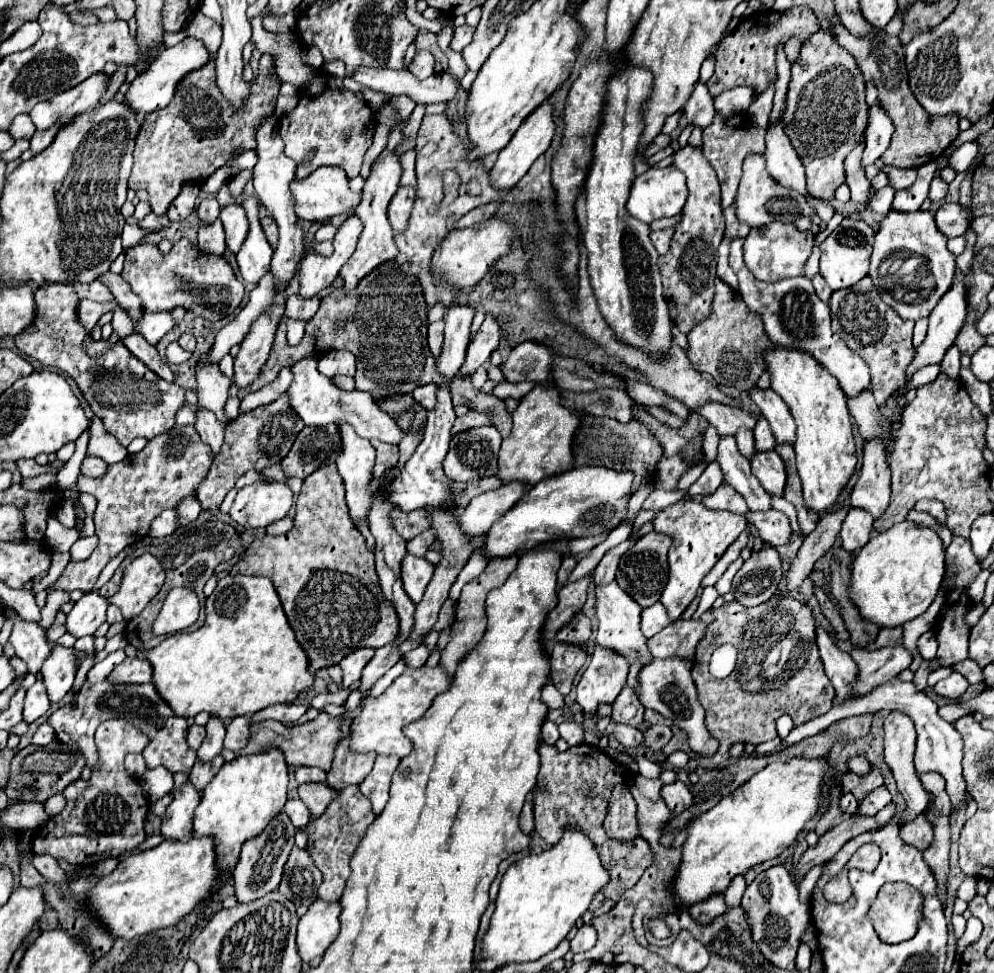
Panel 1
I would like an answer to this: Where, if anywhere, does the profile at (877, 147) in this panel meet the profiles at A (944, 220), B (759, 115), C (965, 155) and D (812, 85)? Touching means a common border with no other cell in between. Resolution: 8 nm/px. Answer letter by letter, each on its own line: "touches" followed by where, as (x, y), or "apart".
A: apart
B: apart
C: apart
D: touches (866, 119)

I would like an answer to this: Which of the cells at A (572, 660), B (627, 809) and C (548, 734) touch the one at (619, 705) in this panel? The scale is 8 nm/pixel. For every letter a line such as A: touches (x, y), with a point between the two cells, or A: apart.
A: apart
B: apart
C: apart

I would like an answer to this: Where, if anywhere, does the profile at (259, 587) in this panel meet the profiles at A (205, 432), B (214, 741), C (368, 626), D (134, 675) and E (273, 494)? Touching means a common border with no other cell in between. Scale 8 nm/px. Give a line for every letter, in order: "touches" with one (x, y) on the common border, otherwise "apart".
A: apart
B: touches (217, 717)
C: touches (284, 614)
D: touches (148, 664)
E: apart

